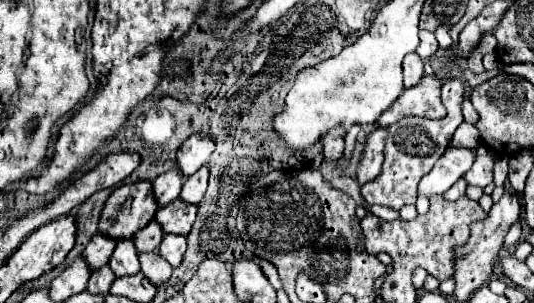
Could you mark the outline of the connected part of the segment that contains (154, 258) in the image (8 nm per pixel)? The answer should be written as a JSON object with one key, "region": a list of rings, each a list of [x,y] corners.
{"region":[[[150,251],[150,253],[142,253],[140,255],[140,263],[142,263],[142,273],[148,275],[148,279],[158,287],[162,283],[166,283],[172,275],[172,267],[170,263],[158,253],[158,251]]]}

